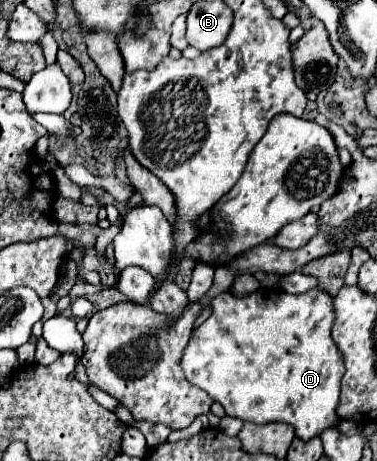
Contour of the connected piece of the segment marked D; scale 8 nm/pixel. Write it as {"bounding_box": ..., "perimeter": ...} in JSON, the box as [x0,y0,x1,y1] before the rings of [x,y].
{"bounding_box":[181,288,345,440],"perimeter":[[[319,288],[307,290],[307,292],[297,294],[297,296],[287,294],[283,290],[269,290],[269,292],[267,290],[257,290],[257,292],[253,292],[253,294],[244,298],[233,296],[231,292],[223,292],[211,302],[211,306],[213,306],[213,314],[199,328],[193,330],[191,340],[189,340],[187,348],[183,350],[181,368],[185,372],[185,378],[191,384],[205,390],[215,402],[219,402],[225,408],[225,414],[229,414],[229,416],[237,416],[237,418],[241,418],[245,422],[255,422],[255,424],[285,422],[285,424],[295,426],[297,436],[303,438],[303,440],[311,440],[313,436],[319,436],[327,426],[337,422],[335,408],[337,408],[337,402],[339,402],[339,386],[341,386],[345,366],[343,366],[343,354],[337,348],[337,344],[333,342],[333,338],[331,338],[331,328],[333,328],[333,322],[335,322],[335,306],[333,306],[333,296],[331,294],[327,294],[327,292],[319,290]]]}

